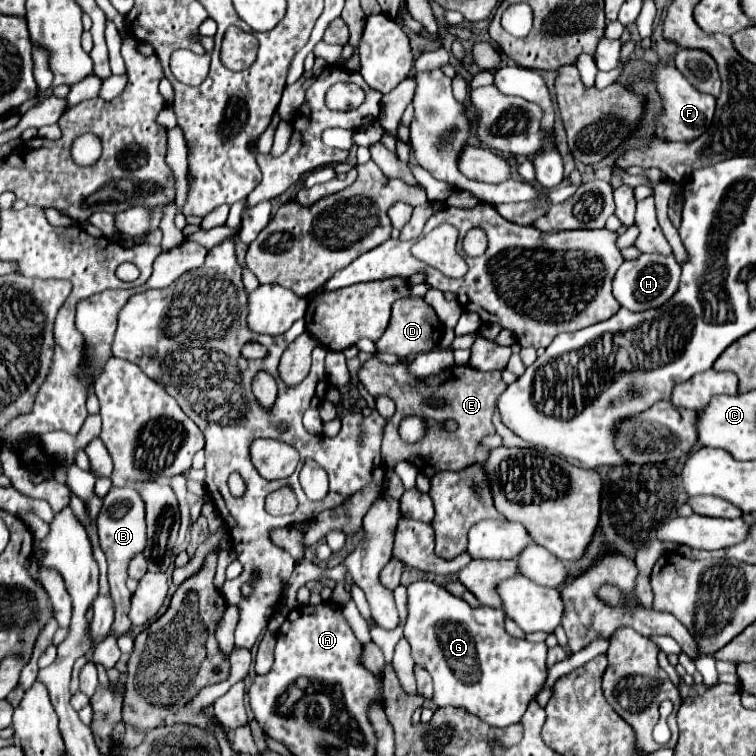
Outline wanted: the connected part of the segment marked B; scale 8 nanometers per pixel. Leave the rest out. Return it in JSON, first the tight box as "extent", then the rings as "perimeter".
{"extent":[97,485,147,633],"perimeter":[[[127,485],[127,487],[113,487],[107,497],[103,499],[103,509],[97,517],[97,527],[99,527],[99,541],[101,541],[101,549],[107,557],[109,563],[109,587],[115,599],[115,623],[113,623],[113,631],[115,633],[125,633],[131,627],[129,621],[129,607],[131,607],[131,593],[125,585],[127,581],[127,567],[131,563],[131,559],[137,553],[143,553],[145,545],[147,545],[147,533],[145,533],[145,503],[141,501],[141,495],[137,493],[135,487]]]}

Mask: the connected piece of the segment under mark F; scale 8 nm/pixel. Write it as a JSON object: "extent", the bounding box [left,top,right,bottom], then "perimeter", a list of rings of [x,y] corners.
{"extent":[653,63,715,141],"perimeter":[[[671,63],[659,65],[655,69],[653,81],[655,81],[657,93],[661,97],[661,113],[657,117],[657,127],[655,127],[657,139],[695,141],[701,133],[705,133],[705,129],[709,129],[711,119],[713,119],[713,111],[715,111],[715,97],[713,95],[697,93],[697,89],[693,89],[689,85],[689,81],[685,81],[685,77],[681,77],[677,67]]]}

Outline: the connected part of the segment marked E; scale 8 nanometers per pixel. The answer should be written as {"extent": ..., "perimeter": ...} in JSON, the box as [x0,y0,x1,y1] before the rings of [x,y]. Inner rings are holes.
{"extent":[359,357,505,477],"perimeter":[[[375,357],[367,359],[359,369],[359,381],[367,387],[367,391],[389,393],[397,403],[397,413],[387,421],[385,437],[381,445],[383,463],[393,469],[397,461],[413,463],[421,473],[433,477],[439,471],[461,471],[465,467],[477,465],[485,461],[487,449],[479,445],[479,441],[495,433],[491,417],[495,413],[495,401],[505,391],[505,383],[501,371],[479,371],[471,365],[453,365],[437,375],[429,375],[423,379],[413,377],[407,367],[411,359],[401,359],[395,365],[387,365]],[[403,417],[423,417],[427,423],[427,433],[423,439],[415,443],[407,443],[399,437],[399,423]],[[453,419],[457,423],[455,431],[445,431],[443,421]]]}

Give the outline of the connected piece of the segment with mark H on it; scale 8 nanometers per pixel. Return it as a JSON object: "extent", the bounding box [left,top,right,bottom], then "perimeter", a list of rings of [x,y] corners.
{"extent":[613,253,681,311],"perimeter":[[[643,253],[639,259],[623,261],[613,277],[613,297],[631,311],[645,311],[657,305],[663,305],[679,285],[681,267],[675,261],[675,255],[661,255],[661,253]]]}

